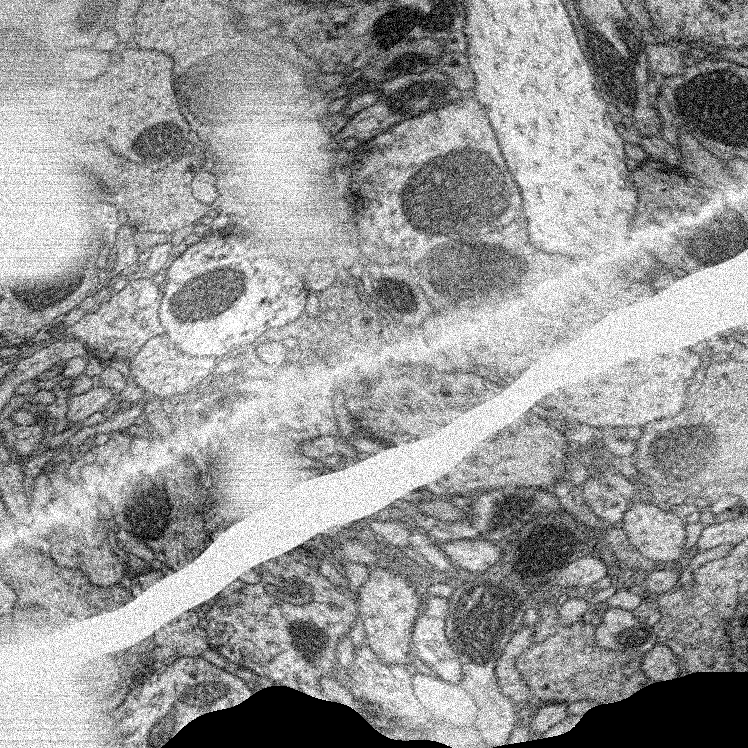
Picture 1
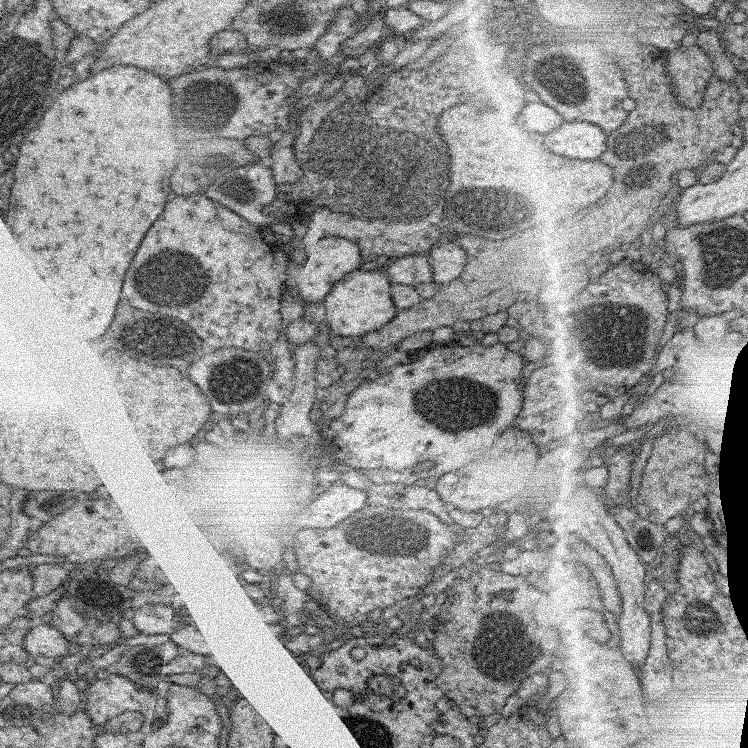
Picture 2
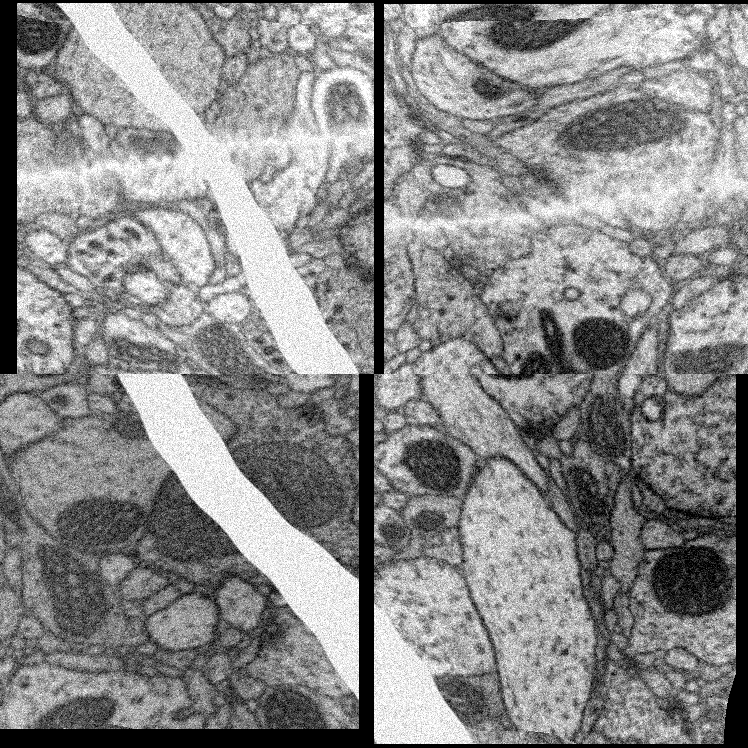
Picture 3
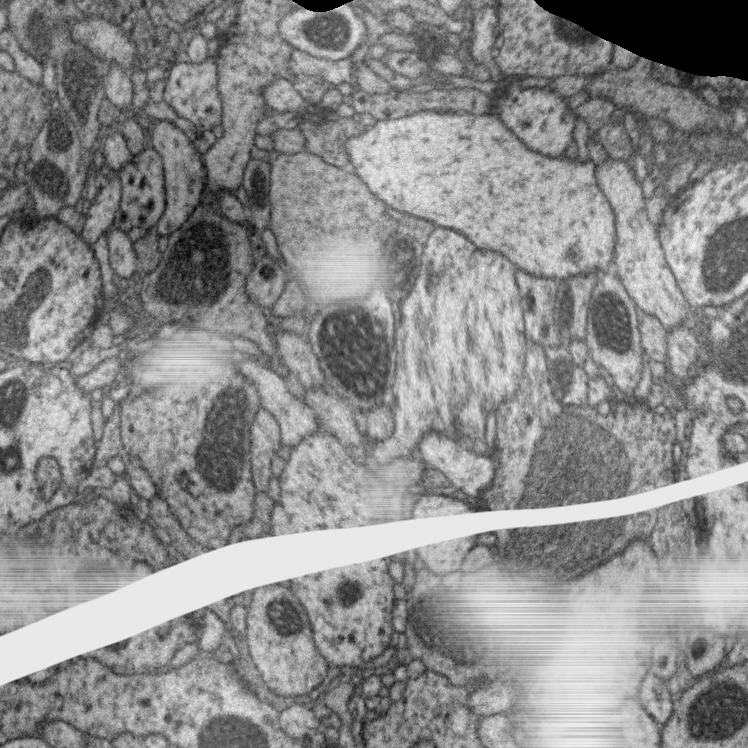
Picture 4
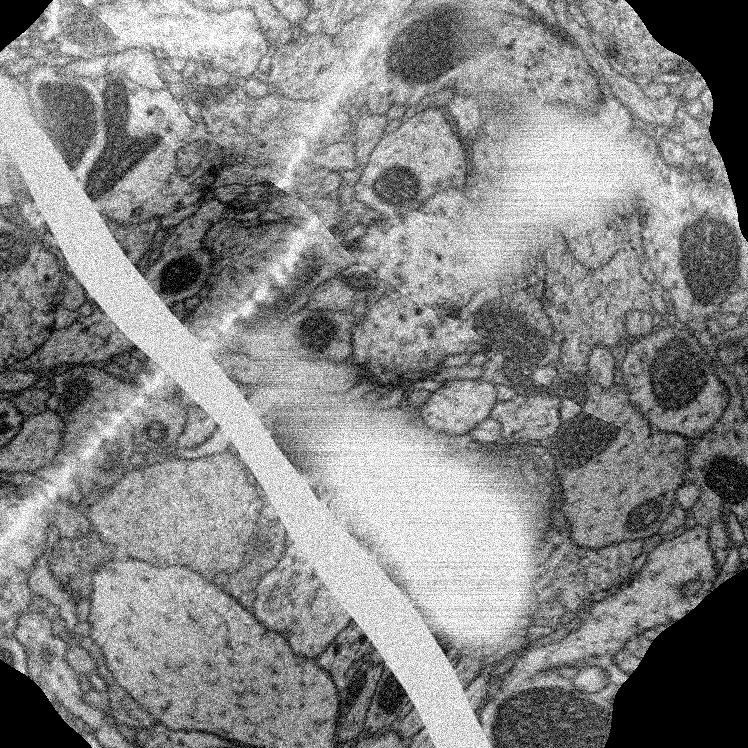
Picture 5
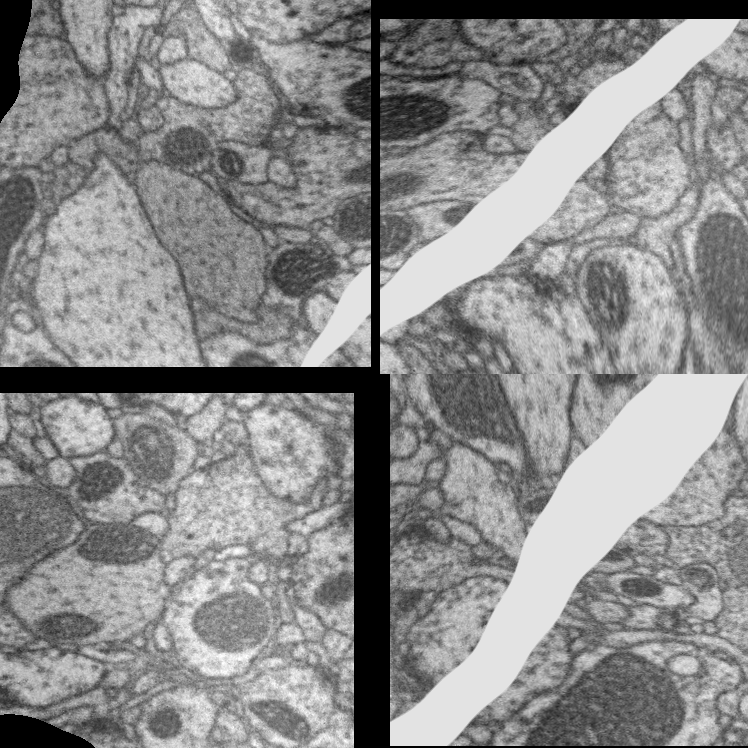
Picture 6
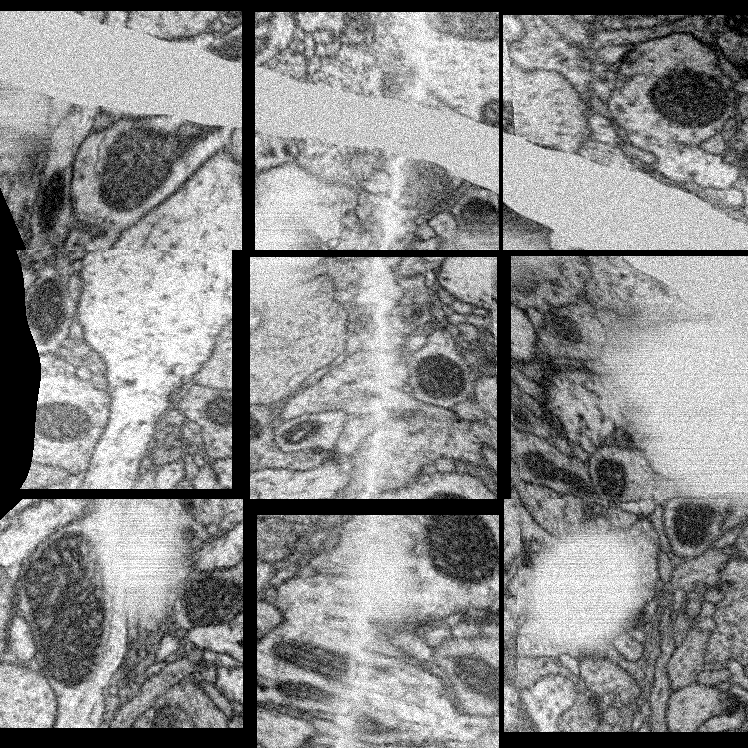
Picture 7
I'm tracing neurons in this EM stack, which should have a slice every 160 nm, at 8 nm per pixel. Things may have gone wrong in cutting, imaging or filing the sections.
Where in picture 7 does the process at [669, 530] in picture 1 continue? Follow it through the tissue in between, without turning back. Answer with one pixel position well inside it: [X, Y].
[280, 490]

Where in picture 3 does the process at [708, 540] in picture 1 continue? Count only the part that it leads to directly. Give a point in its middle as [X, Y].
[235, 309]

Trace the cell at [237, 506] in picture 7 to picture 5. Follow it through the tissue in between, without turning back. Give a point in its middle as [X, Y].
[29, 401]

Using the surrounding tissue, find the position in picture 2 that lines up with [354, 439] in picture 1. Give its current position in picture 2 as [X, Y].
[291, 574]

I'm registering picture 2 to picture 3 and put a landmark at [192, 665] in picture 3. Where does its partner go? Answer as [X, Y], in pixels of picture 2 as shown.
[343, 362]

